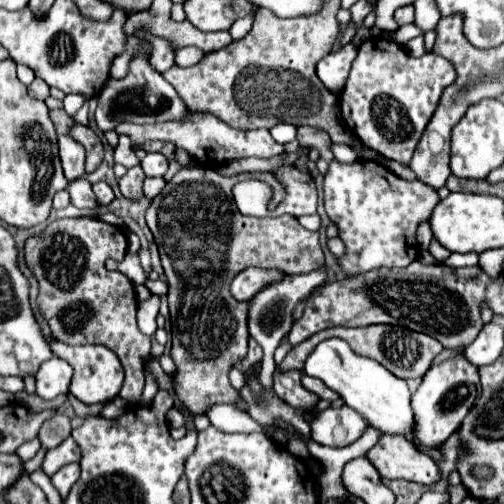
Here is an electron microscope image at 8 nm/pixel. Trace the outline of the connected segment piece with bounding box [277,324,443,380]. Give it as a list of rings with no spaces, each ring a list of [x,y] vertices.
[[[375,324],[375,326],[365,326],[365,328],[329,328],[329,330],[317,332],[315,336],[311,336],[309,340],[301,342],[297,348],[293,348],[277,368],[303,372],[303,364],[305,364],[307,356],[311,354],[311,350],[313,350],[319,342],[323,342],[323,340],[327,340],[327,338],[341,338],[341,340],[345,340],[345,342],[353,348],[355,354],[377,360],[377,362],[383,364],[389,372],[393,372],[395,376],[403,378],[403,380],[425,376],[425,372],[429,370],[429,366],[431,366],[431,362],[435,360],[435,356],[441,354],[441,350],[443,350],[441,342],[437,342],[435,338],[431,338],[431,336],[427,336],[427,334],[421,334],[421,332],[403,330],[403,328],[399,328],[399,326],[383,326],[383,324],[377,326],[377,324]]]

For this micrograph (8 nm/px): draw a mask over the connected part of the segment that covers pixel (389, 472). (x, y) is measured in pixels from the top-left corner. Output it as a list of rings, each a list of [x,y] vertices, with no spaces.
[[[381,436],[379,442],[367,452],[367,458],[377,468],[381,478],[403,478],[427,486],[441,480],[437,464],[405,438]]]

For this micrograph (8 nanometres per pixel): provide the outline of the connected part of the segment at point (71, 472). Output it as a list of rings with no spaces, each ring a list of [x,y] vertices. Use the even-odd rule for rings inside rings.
[[[69,464],[51,476],[51,484],[57,488],[61,498],[65,498],[71,486],[77,482],[77,476],[79,476],[79,464]]]

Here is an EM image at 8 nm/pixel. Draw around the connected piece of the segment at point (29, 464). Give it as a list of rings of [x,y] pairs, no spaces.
[[[40,448],[40,450],[31,460],[24,462],[23,467],[25,472],[31,474],[32,472],[40,469],[46,452],[47,451],[44,448]]]

